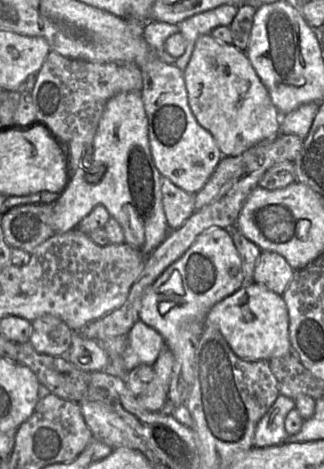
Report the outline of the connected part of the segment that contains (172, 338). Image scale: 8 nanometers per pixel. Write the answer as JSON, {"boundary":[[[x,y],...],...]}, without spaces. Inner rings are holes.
{"boundary":[[[218,227],[199,235],[189,249],[145,290],[139,320],[158,331],[174,355],[167,399],[175,407],[185,405],[192,388],[195,348],[206,326],[207,313],[245,283],[242,260],[231,230]]]}

